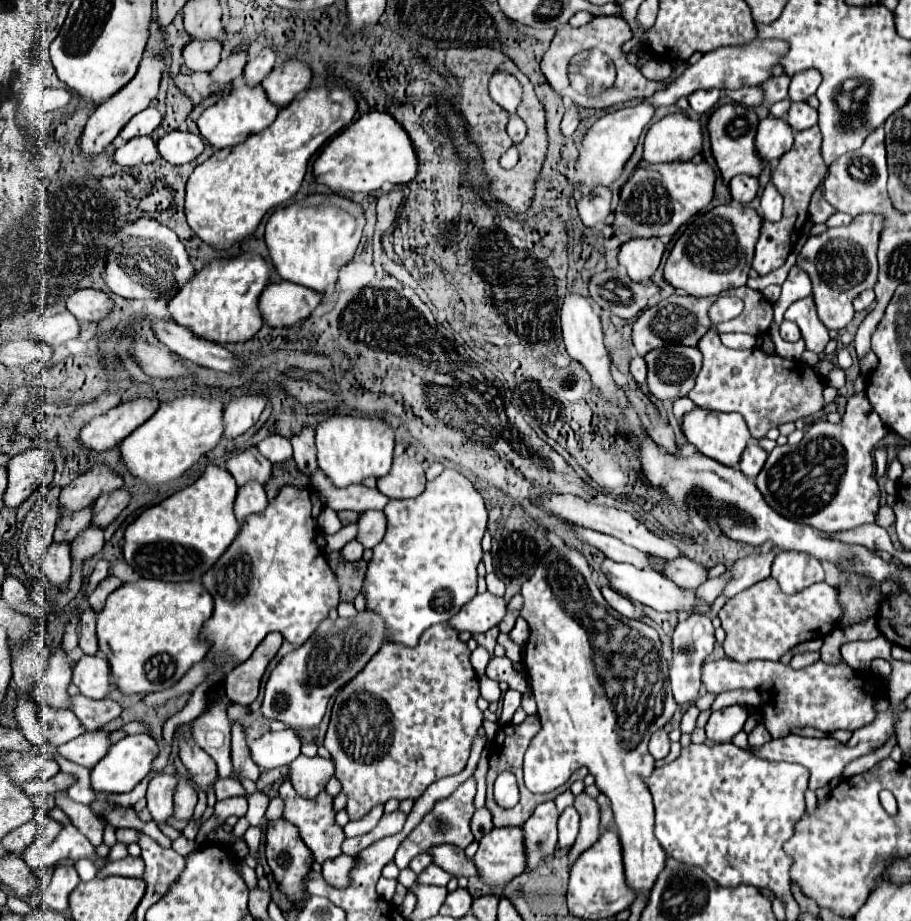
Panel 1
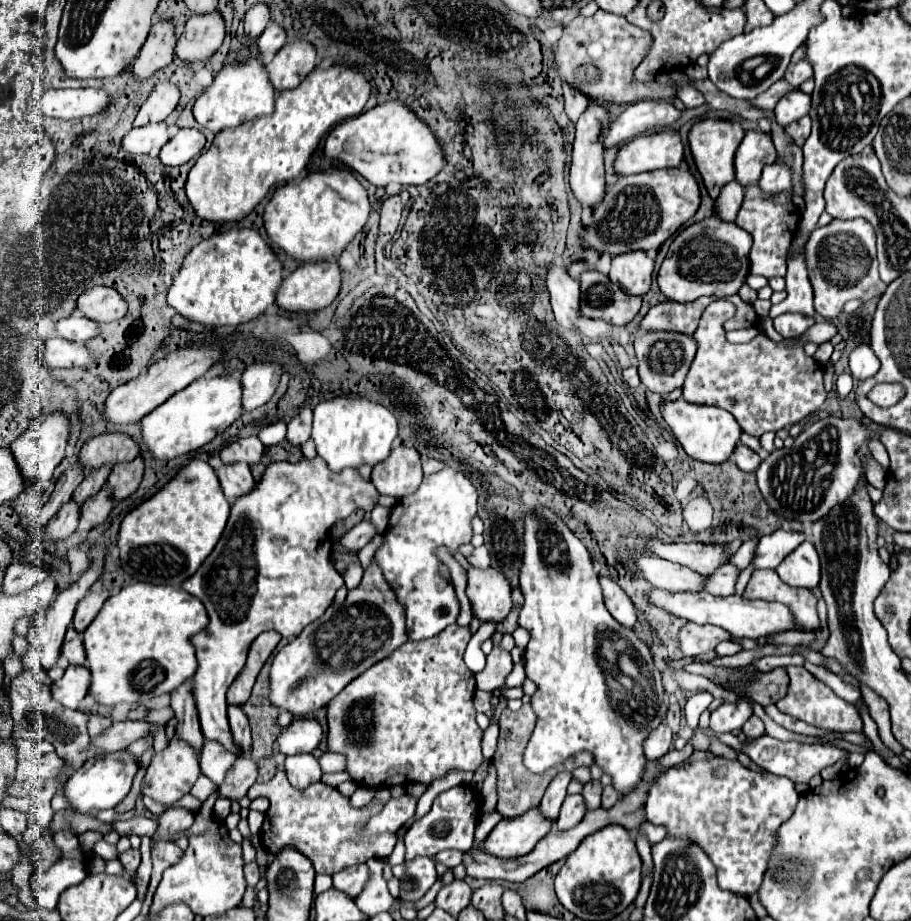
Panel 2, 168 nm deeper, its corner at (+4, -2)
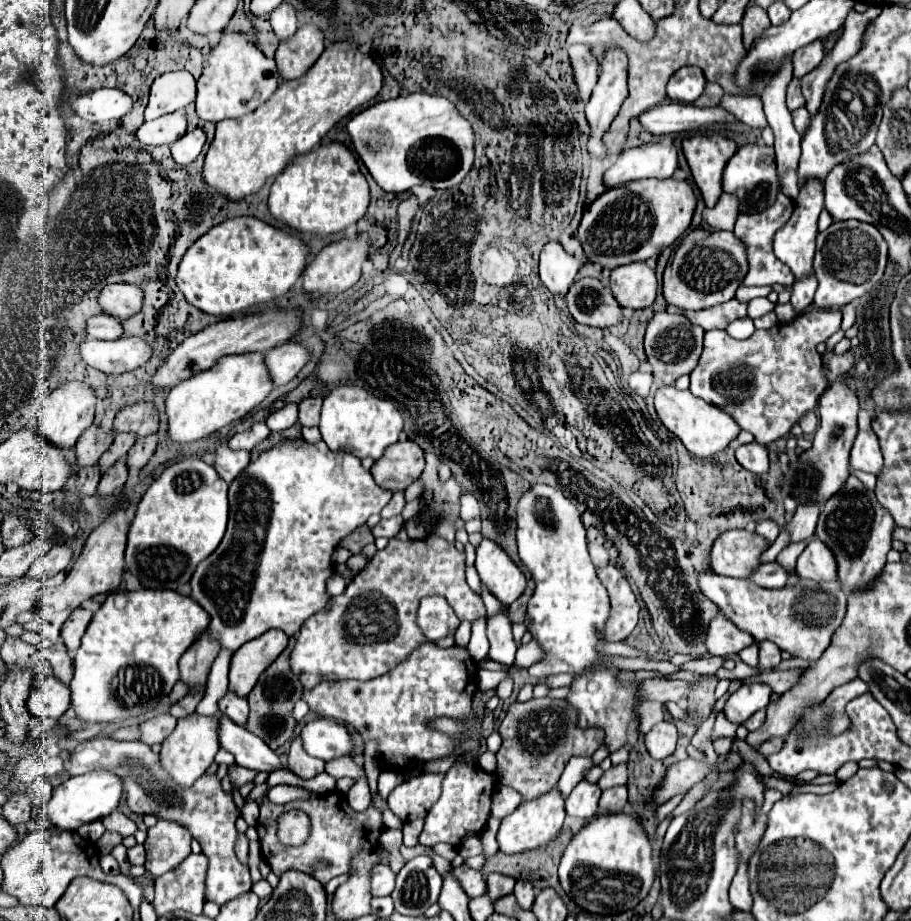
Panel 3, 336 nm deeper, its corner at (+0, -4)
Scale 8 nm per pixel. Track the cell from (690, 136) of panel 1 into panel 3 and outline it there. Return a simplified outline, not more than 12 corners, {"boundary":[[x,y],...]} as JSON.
{"boundary":[[673,144],[625,150],[603,184],[669,178],[677,170]]}

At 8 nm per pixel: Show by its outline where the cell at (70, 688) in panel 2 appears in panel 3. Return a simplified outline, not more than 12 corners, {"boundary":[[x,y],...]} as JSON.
{"boundary":[[57,678],[33,680],[27,710],[59,720],[69,708],[69,688]]}

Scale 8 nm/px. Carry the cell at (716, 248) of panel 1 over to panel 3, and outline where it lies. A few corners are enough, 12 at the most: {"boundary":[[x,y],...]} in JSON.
{"boundary":[[691,230],[663,272],[663,296],[703,310],[747,274],[733,232]]}

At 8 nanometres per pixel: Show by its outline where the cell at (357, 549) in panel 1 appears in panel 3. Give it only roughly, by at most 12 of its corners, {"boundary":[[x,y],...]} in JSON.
{"boundary":[[403,516],[381,520],[371,532],[395,538],[403,526]]}

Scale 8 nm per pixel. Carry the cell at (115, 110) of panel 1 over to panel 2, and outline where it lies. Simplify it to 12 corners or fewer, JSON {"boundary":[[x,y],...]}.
{"boundary":[[155,24],[131,66],[135,82],[145,82],[171,64],[173,24]]}

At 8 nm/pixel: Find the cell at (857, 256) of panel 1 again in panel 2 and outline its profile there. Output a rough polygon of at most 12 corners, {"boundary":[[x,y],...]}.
{"boundary":[[865,218],[833,220],[805,244],[815,312],[887,288]]}

